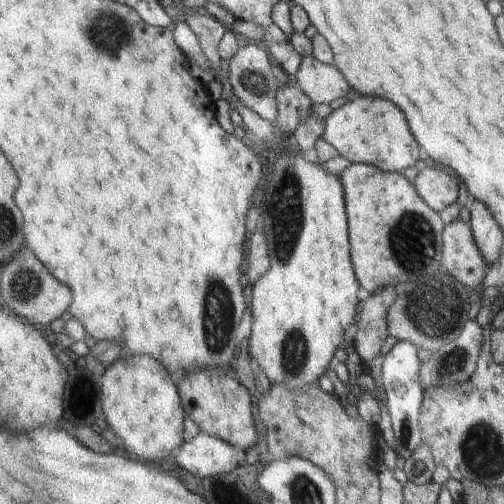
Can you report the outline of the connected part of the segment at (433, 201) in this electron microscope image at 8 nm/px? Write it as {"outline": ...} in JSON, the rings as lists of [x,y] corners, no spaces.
{"outline":[[[426,166],[420,171],[414,180],[414,186],[434,210],[446,209],[458,200],[458,180],[450,172],[436,166]]]}

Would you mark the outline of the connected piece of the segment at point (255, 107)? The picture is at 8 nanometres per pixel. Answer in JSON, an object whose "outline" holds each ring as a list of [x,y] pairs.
{"outline":[[[251,42],[246,47],[239,48],[229,60],[228,80],[233,88],[236,98],[268,122],[273,123],[277,117],[277,90],[278,82],[270,74],[270,64],[266,52],[260,48],[260,43]]]}

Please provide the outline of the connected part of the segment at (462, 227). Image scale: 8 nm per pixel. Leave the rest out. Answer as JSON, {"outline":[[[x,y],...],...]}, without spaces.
{"outline":[[[454,221],[445,225],[443,269],[471,291],[484,281],[487,264],[474,242],[469,223]]]}

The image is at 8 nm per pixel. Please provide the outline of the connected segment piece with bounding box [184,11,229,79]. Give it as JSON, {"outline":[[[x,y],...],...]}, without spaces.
{"outline":[[[204,12],[185,13],[186,22],[190,30],[196,34],[203,53],[214,67],[217,79],[220,79],[221,56],[218,45],[224,33],[229,29],[212,15]]]}

